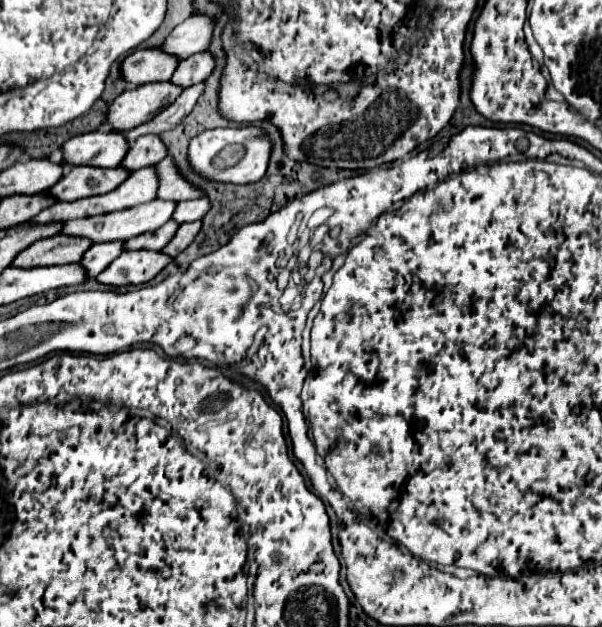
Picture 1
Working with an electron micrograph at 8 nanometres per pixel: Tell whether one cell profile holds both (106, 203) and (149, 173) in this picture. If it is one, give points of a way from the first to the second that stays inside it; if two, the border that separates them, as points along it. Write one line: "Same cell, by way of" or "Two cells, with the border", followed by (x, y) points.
Same cell, by way of (133, 195)

